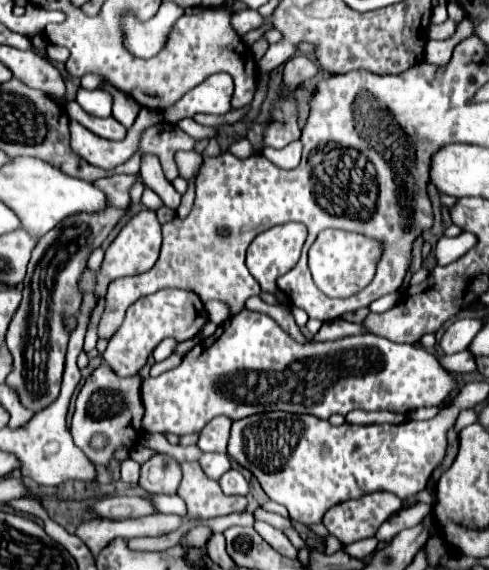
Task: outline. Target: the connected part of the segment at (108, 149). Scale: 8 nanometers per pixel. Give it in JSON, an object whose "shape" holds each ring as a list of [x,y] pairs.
{"shape":[[[142,109],[134,121],[134,125],[128,129],[126,137],[122,141],[110,141],[110,139],[102,139],[98,135],[94,135],[92,131],[88,131],[86,127],[82,127],[76,121],[70,121],[70,131],[72,131],[72,149],[84,157],[88,163],[102,167],[102,169],[114,169],[116,165],[120,165],[130,159],[134,153],[138,153],[140,147],[140,137],[142,133],[152,127],[158,125],[162,121],[162,113],[160,111],[152,111],[152,109]]]}

